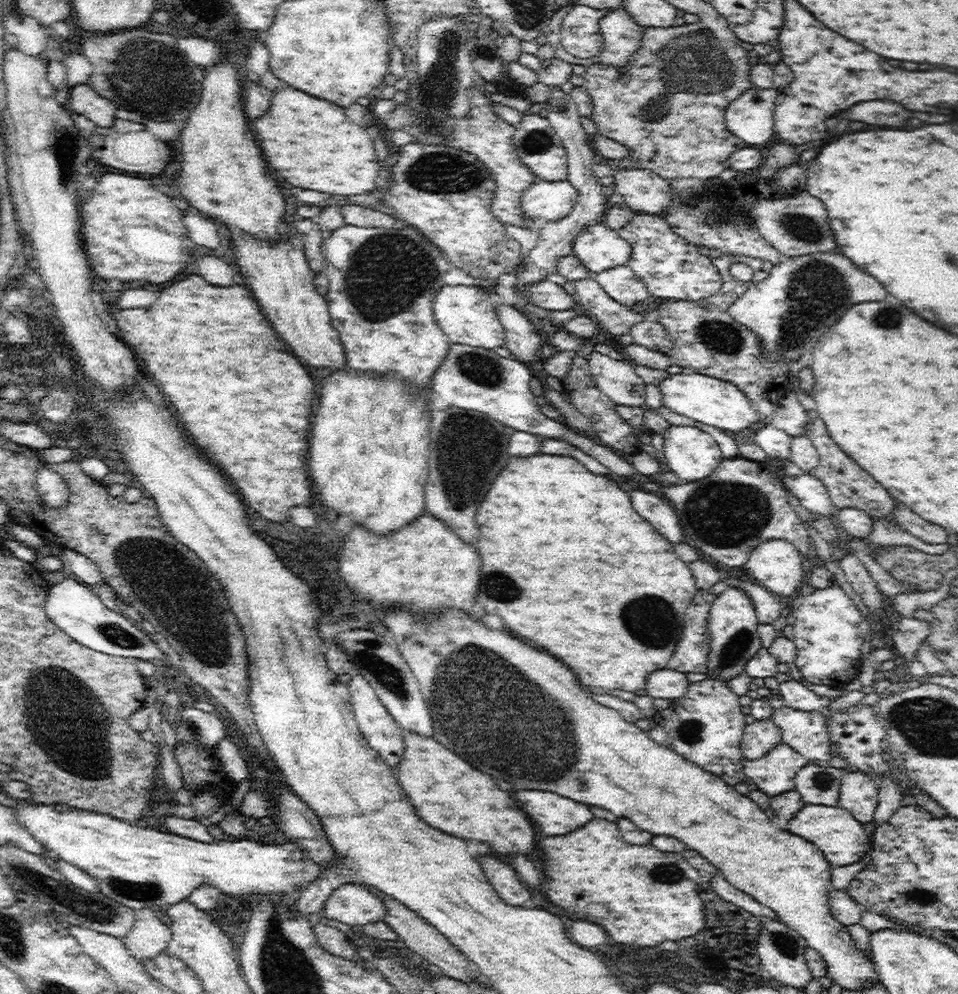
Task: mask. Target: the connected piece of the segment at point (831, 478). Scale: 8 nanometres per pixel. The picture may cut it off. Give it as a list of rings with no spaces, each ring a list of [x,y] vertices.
[[[812,416],[805,435],[812,441],[819,455],[818,466],[808,473],[827,487],[831,501],[836,508],[858,508],[866,512],[873,520],[892,519],[894,500],[890,498],[890,494],[864,468],[860,468],[848,454],[844,454],[840,450],[840,446],[830,438],[830,434],[820,418]]]

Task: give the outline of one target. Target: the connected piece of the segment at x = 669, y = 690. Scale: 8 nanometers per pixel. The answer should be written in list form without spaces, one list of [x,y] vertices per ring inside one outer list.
[[[664,668],[664,670],[658,670],[652,676],[648,676],[646,692],[648,692],[648,696],[654,698],[680,698],[687,691],[689,683],[686,673]]]

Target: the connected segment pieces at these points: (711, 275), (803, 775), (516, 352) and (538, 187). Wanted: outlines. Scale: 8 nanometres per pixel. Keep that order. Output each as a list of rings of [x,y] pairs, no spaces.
[[[638,212],[634,214],[634,218],[624,228],[618,230],[618,234],[632,245],[632,257],[628,258],[627,264],[644,281],[649,294],[666,300],[700,301],[711,297],[721,289],[723,280],[717,266],[714,266],[714,263],[708,257],[700,254],[698,247],[688,243],[688,240],[680,238],[662,214]]]
[[[809,762],[796,773],[795,789],[805,804],[836,806],[844,775],[842,768]]]
[[[494,304],[498,318],[506,333],[505,347],[514,358],[522,363],[530,363],[539,359],[542,338],[533,323],[533,318],[518,311],[518,305]]]
[[[540,177],[534,179],[534,184],[524,190],[520,200],[524,213],[532,220],[543,222],[555,222],[570,214],[573,204],[578,200],[578,189],[568,179],[563,181],[547,181]]]

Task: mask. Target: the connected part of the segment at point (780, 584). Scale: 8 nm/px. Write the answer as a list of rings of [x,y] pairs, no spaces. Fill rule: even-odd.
[[[770,539],[752,549],[746,568],[773,594],[789,597],[806,583],[802,559],[800,551],[790,541]]]

